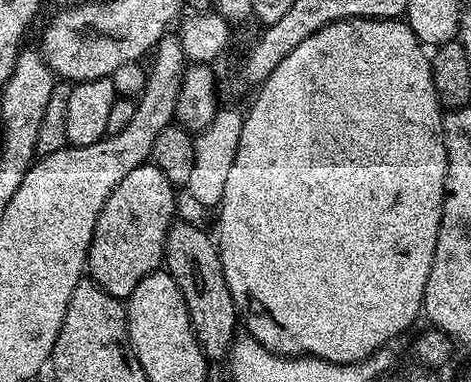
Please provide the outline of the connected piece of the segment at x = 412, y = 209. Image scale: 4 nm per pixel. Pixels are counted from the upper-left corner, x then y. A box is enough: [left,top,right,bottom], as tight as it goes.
[216,17,446,365]

